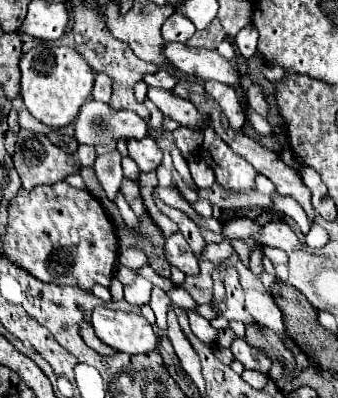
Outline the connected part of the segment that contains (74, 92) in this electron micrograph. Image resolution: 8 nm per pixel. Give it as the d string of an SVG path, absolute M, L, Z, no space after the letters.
M49 43L37 45L21 57L19 69L21 69L21 97L27 111L37 121L49 127L65 127L73 123L81 105L85 103L85 99L93 89L95 75L91 65L85 61L85 57L81 57L81 53L77 53L71 47Z

